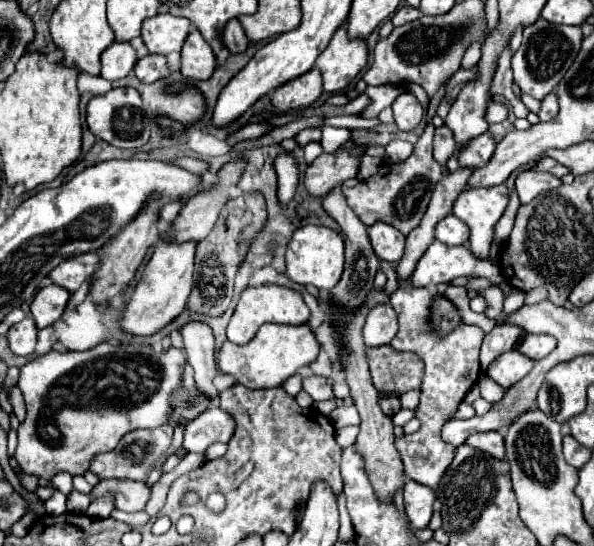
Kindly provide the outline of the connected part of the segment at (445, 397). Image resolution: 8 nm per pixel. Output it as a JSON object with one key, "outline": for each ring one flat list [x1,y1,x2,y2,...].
{"outline":[[398,287,390,303,398,313,400,329,390,345,398,351,412,351,424,361,424,377,422,377,422,389,420,389,422,393,420,393,420,405,416,409,416,417,420,419,422,425,416,433,398,437,396,449,402,457,406,475,416,483,422,483,434,489,438,487,446,467,452,463,454,451,456,451,456,447,452,447,442,439,440,431,444,423,452,419,452,413,458,411,464,395,476,385,480,377,478,353,480,353,484,333,476,325,460,323,458,327,454,327,454,331,448,331,446,335,438,335,438,331,430,323,432,301,434,301,434,295,428,289]]}

